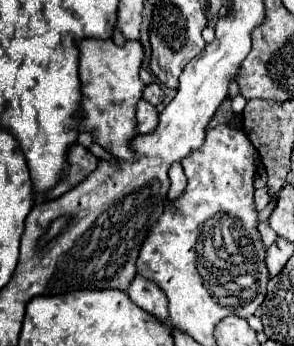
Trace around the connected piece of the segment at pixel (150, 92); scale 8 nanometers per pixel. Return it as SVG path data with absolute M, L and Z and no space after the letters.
M150 83L146 85L146 89L142 91L142 99L146 99L152 105L160 105L162 103L162 89L158 83Z

